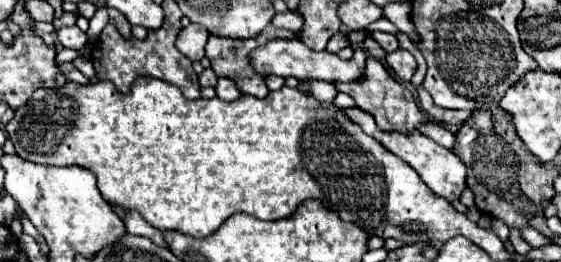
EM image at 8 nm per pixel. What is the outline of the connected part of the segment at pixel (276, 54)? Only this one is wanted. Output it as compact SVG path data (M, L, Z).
M273 39L263 47L257 47L253 53L249 53L249 63L253 71L261 77L267 75L281 75L281 77L295 77L299 81L307 79L323 79L323 81L357 81L361 77L361 71L365 67L367 53L363 49L355 49L353 59L343 61L337 55L329 51L313 51L305 43L295 39Z

